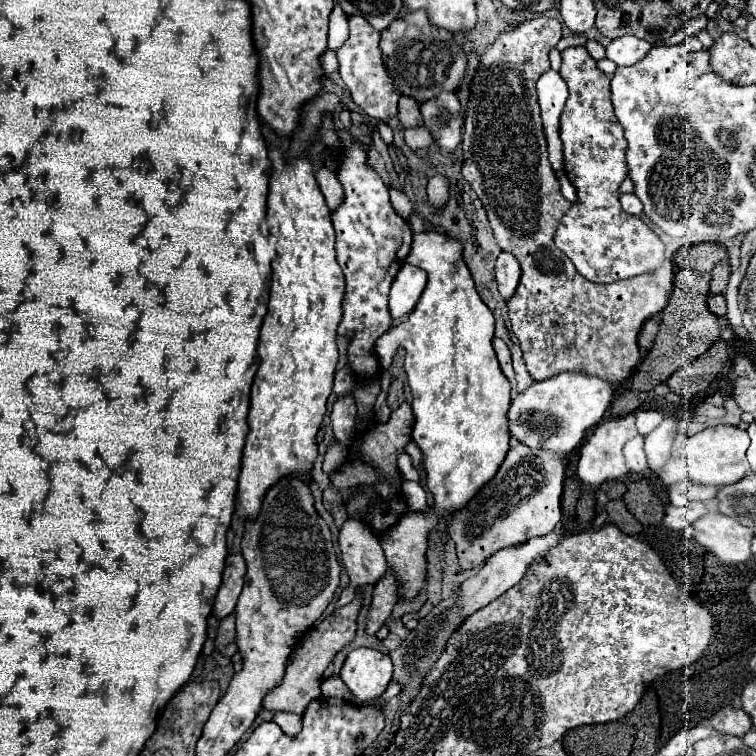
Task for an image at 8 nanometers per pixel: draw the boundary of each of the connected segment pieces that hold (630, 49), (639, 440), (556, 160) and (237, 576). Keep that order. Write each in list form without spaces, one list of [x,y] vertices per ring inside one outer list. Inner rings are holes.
[[[622,36],[606,46],[606,58],[616,62],[618,66],[634,66],[648,54],[650,48],[652,44],[646,40],[640,40],[636,36]]]
[[[634,436],[632,440],[626,442],[624,446],[624,456],[626,456],[626,466],[632,472],[644,472],[648,470],[648,460],[644,454],[644,436]]]
[[[554,70],[544,72],[538,82],[538,104],[540,104],[540,116],[544,124],[544,134],[548,142],[548,160],[554,170],[562,170],[562,140],[560,140],[560,112],[568,98],[568,86],[562,80],[562,76]]]
[[[240,552],[228,556],[224,576],[222,576],[222,586],[220,586],[220,590],[216,594],[216,602],[214,602],[214,614],[218,618],[226,618],[236,608],[236,600],[238,600],[238,596],[242,592],[242,584],[244,584],[244,574],[246,574],[244,556]]]

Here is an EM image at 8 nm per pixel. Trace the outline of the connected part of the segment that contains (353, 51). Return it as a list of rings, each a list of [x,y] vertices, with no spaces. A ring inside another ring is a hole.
[[[352,16],[350,18],[350,36],[348,40],[336,50],[336,58],[340,64],[340,76],[346,82],[346,86],[350,88],[350,94],[354,98],[354,102],[372,118],[378,120],[388,120],[390,116],[394,116],[398,112],[398,98],[400,94],[396,92],[396,88],[392,86],[392,78],[388,76],[384,62],[380,58],[380,32],[370,28],[370,24],[366,24],[366,20],[362,20],[362,16]]]

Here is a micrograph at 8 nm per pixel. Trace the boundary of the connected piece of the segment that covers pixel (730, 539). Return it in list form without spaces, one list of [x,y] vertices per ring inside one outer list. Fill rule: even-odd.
[[[714,512],[702,516],[690,528],[690,534],[702,548],[714,552],[722,562],[740,564],[752,556],[750,542],[754,532],[726,514]]]

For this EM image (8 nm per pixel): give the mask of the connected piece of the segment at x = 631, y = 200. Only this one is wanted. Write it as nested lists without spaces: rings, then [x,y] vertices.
[[[624,192],[622,194],[622,208],[626,208],[628,214],[640,214],[642,212],[642,202],[638,200],[638,196],[634,192]]]

